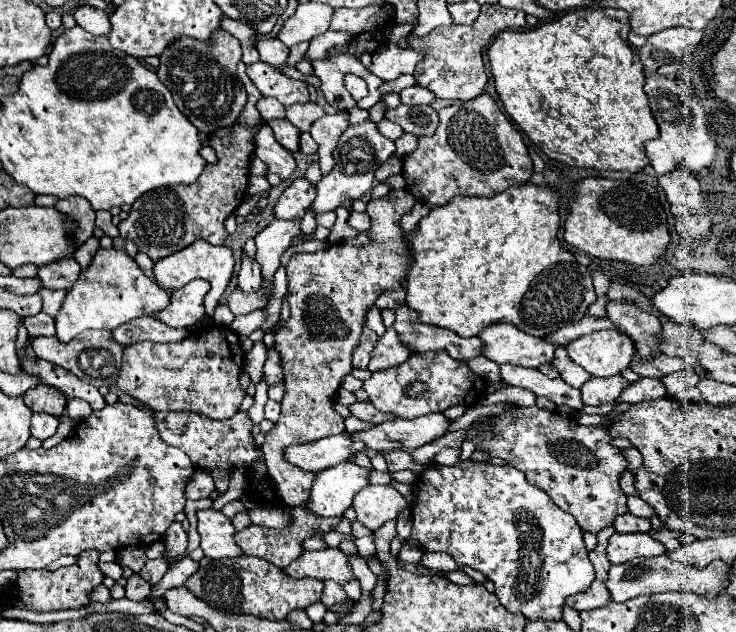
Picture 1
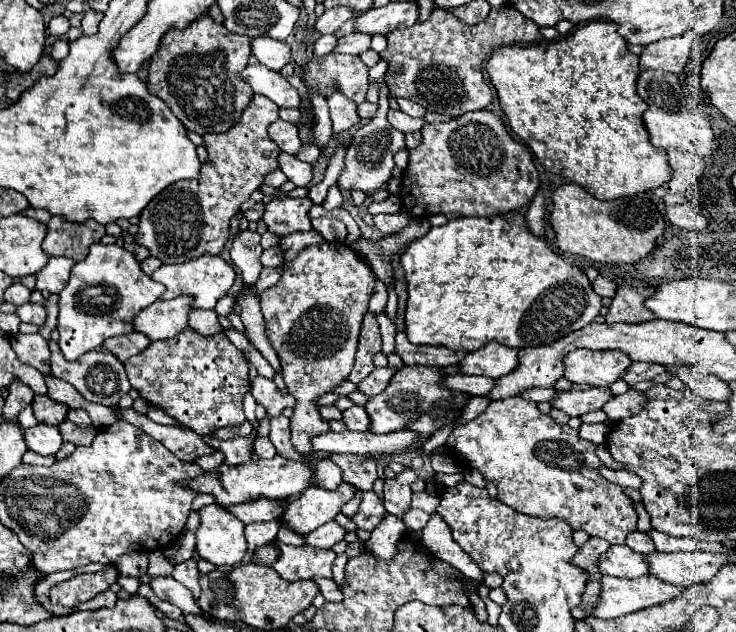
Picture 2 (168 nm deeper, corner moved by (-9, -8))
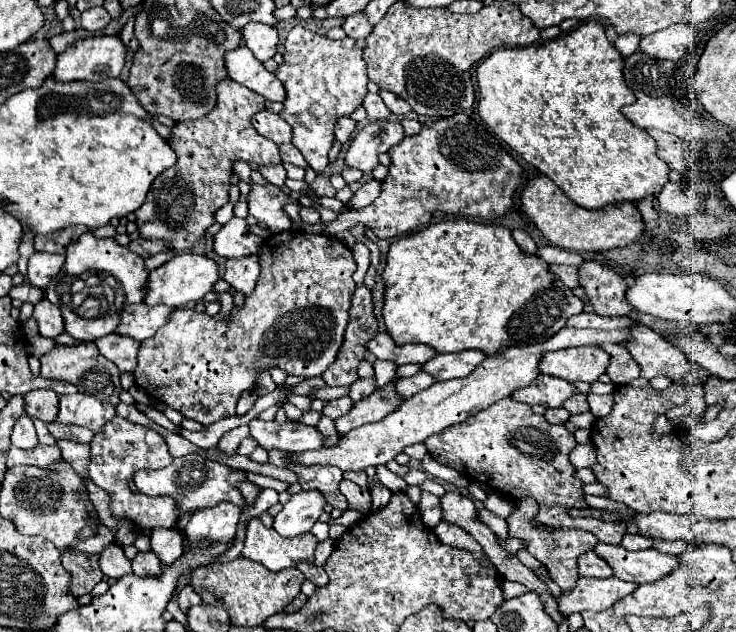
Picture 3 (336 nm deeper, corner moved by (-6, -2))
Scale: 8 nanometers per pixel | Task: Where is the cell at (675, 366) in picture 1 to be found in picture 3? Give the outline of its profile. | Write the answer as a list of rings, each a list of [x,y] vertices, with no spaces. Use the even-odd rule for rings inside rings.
[[[601,346],[605,352],[609,352],[611,356],[611,364],[607,368],[607,374],[611,376],[613,384],[621,386],[621,384],[629,384],[631,380],[639,378],[641,374],[641,366],[635,362],[635,358],[629,354],[627,348],[621,346]]]

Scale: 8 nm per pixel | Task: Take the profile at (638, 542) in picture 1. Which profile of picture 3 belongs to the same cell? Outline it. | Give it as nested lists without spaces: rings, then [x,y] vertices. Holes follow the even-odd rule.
[[[589,550],[579,558],[579,576],[609,578],[613,576],[613,568],[595,550]]]

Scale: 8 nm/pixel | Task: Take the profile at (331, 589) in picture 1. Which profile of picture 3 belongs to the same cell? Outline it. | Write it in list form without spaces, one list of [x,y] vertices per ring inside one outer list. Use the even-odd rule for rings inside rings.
[[[303,562],[301,566],[299,566],[299,570],[305,574],[305,578],[309,580],[309,582],[313,582],[315,586],[327,586],[327,582],[329,582],[329,576],[327,576],[327,572],[323,570],[323,568],[319,568],[319,566],[309,566],[307,562]]]

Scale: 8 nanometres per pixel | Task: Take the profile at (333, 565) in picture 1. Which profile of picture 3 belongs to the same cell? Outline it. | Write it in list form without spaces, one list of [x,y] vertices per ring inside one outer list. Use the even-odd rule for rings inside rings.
[[[253,518],[247,528],[245,548],[241,556],[261,562],[273,572],[285,568],[297,568],[301,562],[315,562],[317,538],[313,534],[303,534],[297,538],[283,538],[275,530],[263,526],[259,518]]]

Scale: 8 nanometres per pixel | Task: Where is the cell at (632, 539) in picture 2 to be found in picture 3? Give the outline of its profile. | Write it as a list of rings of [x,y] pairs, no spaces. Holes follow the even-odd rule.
[[[627,532],[627,534],[623,536],[621,546],[623,546],[625,550],[647,550],[647,548],[651,548],[651,546],[653,546],[653,538]]]

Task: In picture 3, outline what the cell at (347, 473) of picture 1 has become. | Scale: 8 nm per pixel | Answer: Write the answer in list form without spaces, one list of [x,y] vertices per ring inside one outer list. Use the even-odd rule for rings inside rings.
[[[319,490],[299,492],[291,496],[291,500],[283,506],[283,510],[275,516],[273,528],[287,538],[295,538],[301,534],[311,532],[313,524],[325,512],[327,500]]]

